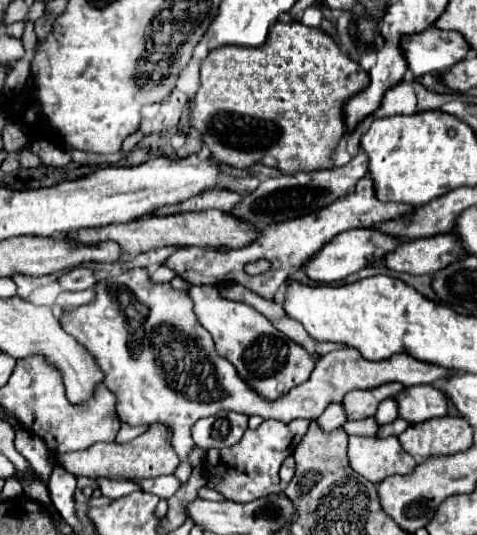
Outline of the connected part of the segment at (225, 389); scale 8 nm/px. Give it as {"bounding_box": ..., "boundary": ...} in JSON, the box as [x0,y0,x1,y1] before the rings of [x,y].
{"bounding_box":[61,269,455,483],"boundary":[[[129,269],[123,271],[121,275],[109,275],[97,283],[97,297],[89,305],[81,305],[69,313],[63,313],[61,325],[65,325],[65,331],[73,335],[81,345],[89,349],[93,355],[97,367],[105,375],[105,385],[117,395],[117,413],[123,423],[135,427],[135,425],[151,425],[151,423],[167,423],[173,429],[173,447],[177,449],[177,455],[181,457],[181,465],[173,473],[181,483],[187,483],[191,469],[185,465],[185,457],[189,449],[193,447],[191,439],[191,427],[201,419],[201,417],[211,417],[213,413],[227,409],[227,411],[237,411],[245,415],[259,415],[263,419],[279,419],[283,423],[289,423],[297,417],[303,419],[317,419],[329,403],[341,403],[343,397],[353,391],[353,389],[373,389],[377,385],[389,383],[389,381],[399,381],[405,387],[411,385],[423,385],[423,383],[439,383],[451,377],[455,371],[437,367],[425,361],[417,361],[405,353],[397,353],[385,361],[367,361],[357,353],[357,349],[345,347],[339,351],[331,351],[323,355],[317,361],[315,371],[311,377],[293,387],[287,395],[281,395],[275,401],[269,401],[261,397],[257,391],[253,391],[237,373],[237,369],[225,361],[223,357],[217,355],[213,349],[213,339],[209,337],[207,329],[197,323],[197,317],[193,313],[191,301],[171,301],[169,297],[173,291],[169,285],[153,285],[149,281],[147,269]]]}

